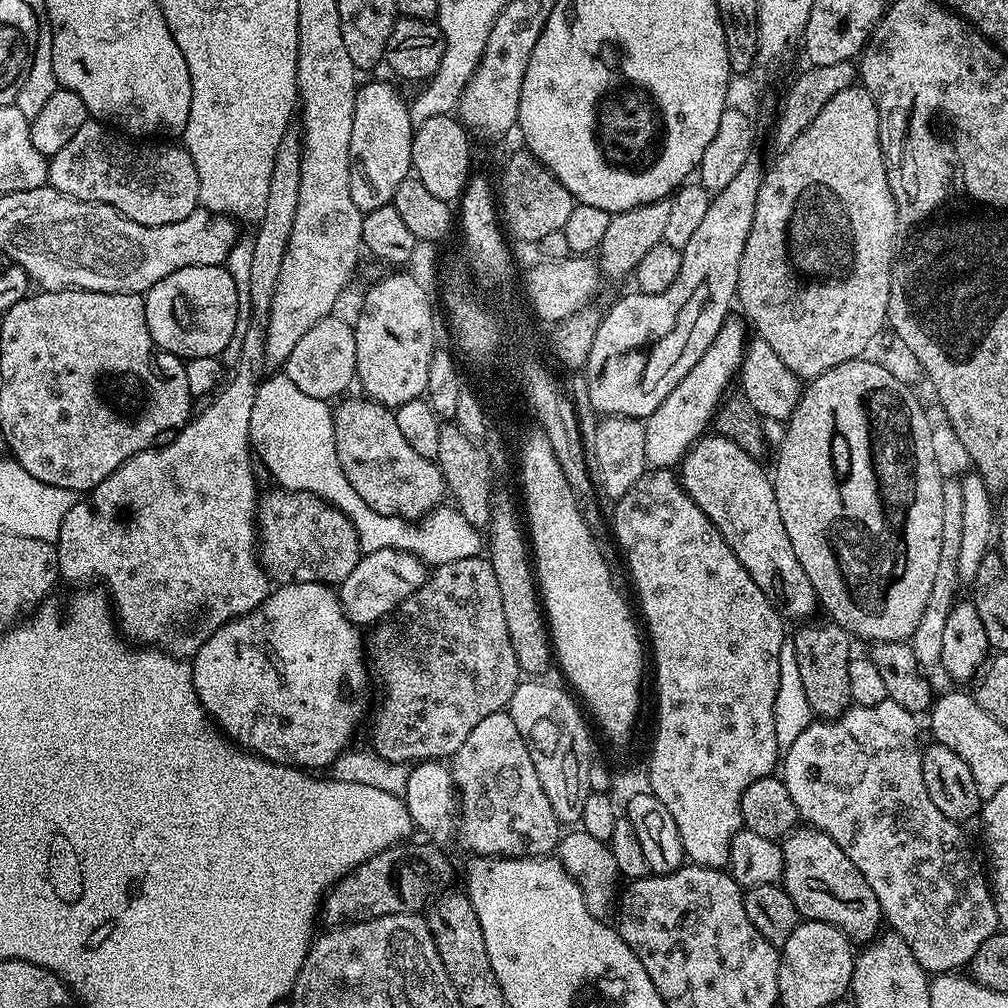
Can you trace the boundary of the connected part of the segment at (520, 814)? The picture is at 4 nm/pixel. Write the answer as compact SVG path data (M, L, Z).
M507 711L490 714L474 726L466 742L450 757L452 781L458 793L458 840L478 856L546 856L557 851L562 837L562 825L546 799L546 792L538 782L534 762L530 762L530 750L518 734L518 726L508 717Z

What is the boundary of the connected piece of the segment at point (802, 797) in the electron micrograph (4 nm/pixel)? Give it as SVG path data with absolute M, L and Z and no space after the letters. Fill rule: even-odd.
M889 699L878 702L878 706L852 704L835 720L817 719L808 724L806 730L802 730L802 734L798 734L798 738L794 738L792 745L783 753L782 779L786 790L790 790L790 798L794 798L794 806L798 810L800 820L805 825L825 832L830 838L834 838L834 842L838 842L838 846L842 846L846 858L850 858L850 862L858 866L862 878L870 882L870 890L874 890L878 898L880 911L887 927L904 939L906 946L912 951L916 961L923 966L924 971L929 974L952 974L963 969L960 968L963 964L965 967L972 961L978 946L982 946L982 942L989 940L1000 928L1000 919L996 913L996 902L992 898L990 880L981 857L980 860L976 857L967 834L960 829L963 827L957 821L946 818L946 814L942 814L942 810L938 810L938 806L930 802L930 794L926 794L926 782L922 782L920 761L922 748L921 745L916 745L916 720L917 717L913 713L898 706L898 702Z

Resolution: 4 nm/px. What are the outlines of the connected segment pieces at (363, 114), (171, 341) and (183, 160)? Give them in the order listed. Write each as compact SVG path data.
M372 80L359 85L354 102L354 130L350 130L350 198L361 212L378 210L378 206L393 203L398 184L412 172L412 134L414 126L410 122L408 104L400 97L400 92L384 80Z
M215 264L214 266L186 266L182 270L174 270L166 278L159 280L144 296L146 306L146 326L150 330L152 340L162 350L179 356L187 362L194 358L219 357L233 344L238 336L236 323L240 320L241 289L230 278L227 267Z
M89 118L62 150L50 156L48 184L63 196L111 204L121 209L126 218L146 226L182 222L182 218L197 211L198 166L194 166L188 149L176 142L135 144L132 140L135 139L117 134L109 125Z

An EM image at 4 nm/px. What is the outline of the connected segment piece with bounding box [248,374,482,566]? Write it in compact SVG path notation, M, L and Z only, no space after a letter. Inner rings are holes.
M277 374L269 380L268 377L261 379L256 389L254 410L250 410L248 443L255 459L264 463L265 470L276 479L279 487L290 492L321 496L325 502L346 514L358 534L361 553L393 548L415 553L428 566L481 555L482 540L476 537L479 536L478 529L455 507L441 506L416 523L400 516L383 516L366 506L366 502L358 498L354 486L346 482L346 474L342 474L334 442L333 411L329 401L302 394L288 376Z

